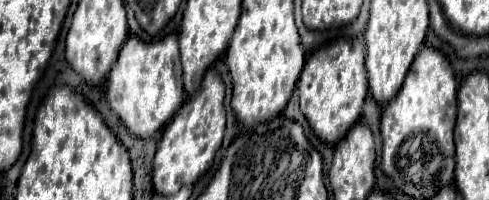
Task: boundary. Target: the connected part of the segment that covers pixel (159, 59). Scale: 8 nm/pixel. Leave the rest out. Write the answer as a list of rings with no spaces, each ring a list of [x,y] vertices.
[[[132,34],[126,40],[126,46],[122,46],[122,54],[118,54],[118,62],[114,64],[110,78],[106,78],[106,86],[108,104],[126,124],[126,128],[140,138],[154,136],[170,122],[184,102],[178,36],[168,34],[156,44],[148,44]]]

